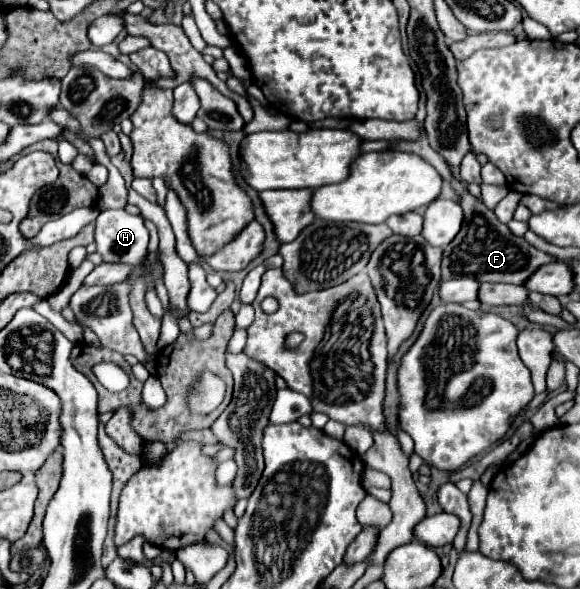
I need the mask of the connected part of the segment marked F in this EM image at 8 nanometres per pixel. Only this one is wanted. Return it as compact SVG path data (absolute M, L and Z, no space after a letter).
M423 133L419 141L415 143L407 143L407 141L393 141L393 149L395 151L411 151L411 153L419 153L425 161L429 161L445 181L451 181L453 189L463 197L461 207L465 213L465 221L461 231L457 233L457 237L445 247L443 251L443 281L449 279L461 279L461 277L469 277L469 279L477 279L481 283L491 281L491 283L525 283L527 277L531 277L531 273L535 273L535 269L539 269L541 265L553 263L557 261L553 255L539 251L537 247L529 245L523 237L515 237L507 225L503 225L495 213L491 209L487 209L483 205L481 199L475 199L449 171L445 159L435 153L429 143L427 143L427 135Z

